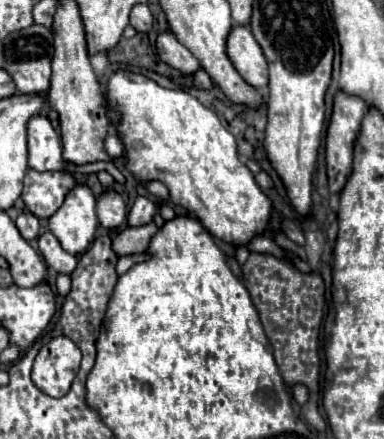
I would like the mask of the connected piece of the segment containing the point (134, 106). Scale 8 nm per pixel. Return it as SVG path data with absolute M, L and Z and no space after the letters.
M115 70L107 80L105 110L109 122L117 128L119 140L123 142L125 166L139 182L163 182L173 204L185 208L213 236L233 246L247 244L255 234L265 230L271 216L271 200L261 192L251 170L241 164L233 134L221 124L217 114L203 106L195 96L183 88L163 88L143 74Z

